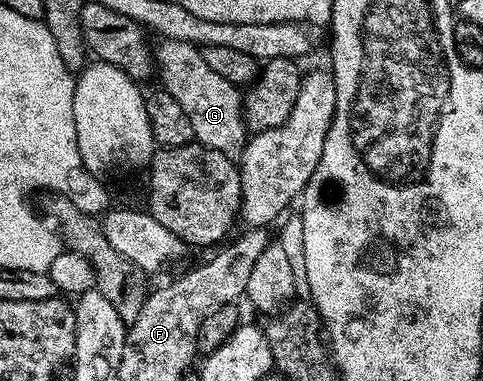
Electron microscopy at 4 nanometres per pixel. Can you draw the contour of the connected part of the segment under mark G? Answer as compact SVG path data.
M157 40L155 44L155 72L161 75L160 87L183 106L187 119L191 121L194 141L206 144L220 152L240 153L247 139L243 96L238 85L227 82L220 74L215 74L207 62L203 62L201 48L195 44L178 40Z

